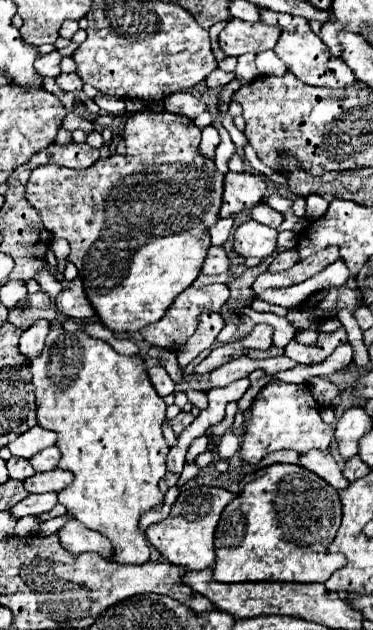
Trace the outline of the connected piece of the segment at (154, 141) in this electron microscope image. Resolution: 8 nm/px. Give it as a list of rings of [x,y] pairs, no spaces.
[[[143,108],[135,114],[129,116],[123,128],[123,138],[127,142],[127,154],[113,154],[105,160],[97,160],[91,168],[83,170],[71,170],[71,168],[61,168],[61,166],[39,166],[31,172],[31,178],[27,182],[27,200],[37,208],[45,228],[53,234],[53,238],[65,238],[71,244],[71,254],[69,260],[77,266],[79,278],[83,280],[85,294],[89,302],[93,304],[95,312],[99,314],[101,322],[113,330],[113,332],[135,332],[141,330],[143,326],[157,322],[167,308],[173,304],[173,300],[191,286],[191,282],[199,276],[203,260],[209,252],[211,246],[211,236],[209,228],[217,224],[219,220],[219,210],[223,204],[223,174],[215,168],[215,162],[199,152],[199,142],[201,142],[201,132],[193,124],[193,120],[179,116],[179,114],[169,114],[169,112],[153,112],[149,108]]]

